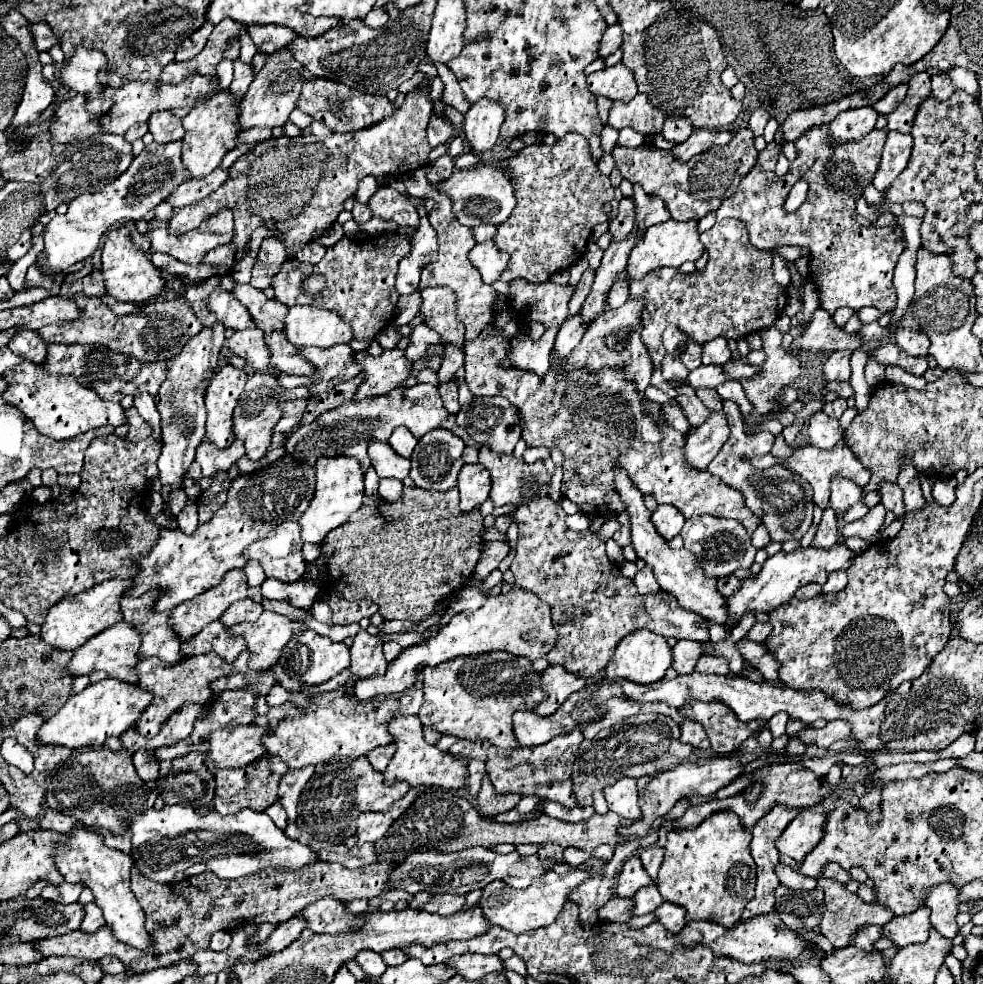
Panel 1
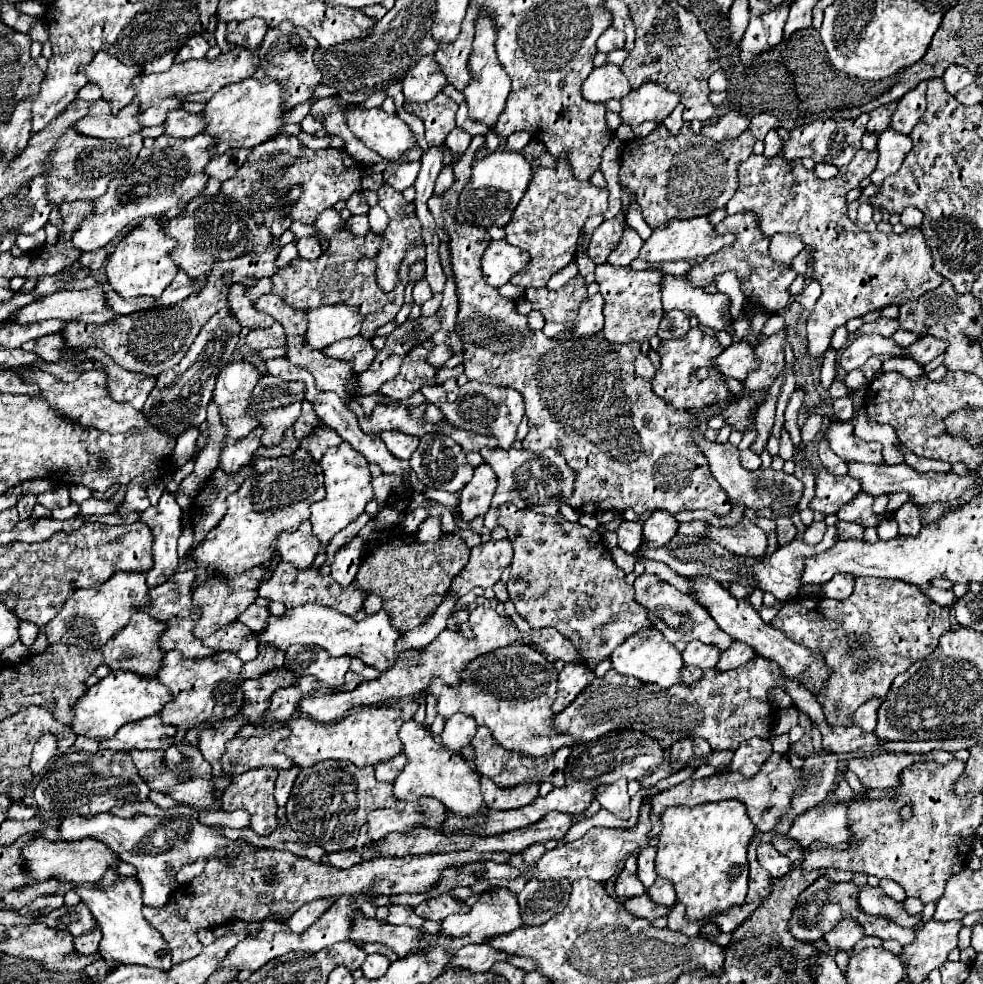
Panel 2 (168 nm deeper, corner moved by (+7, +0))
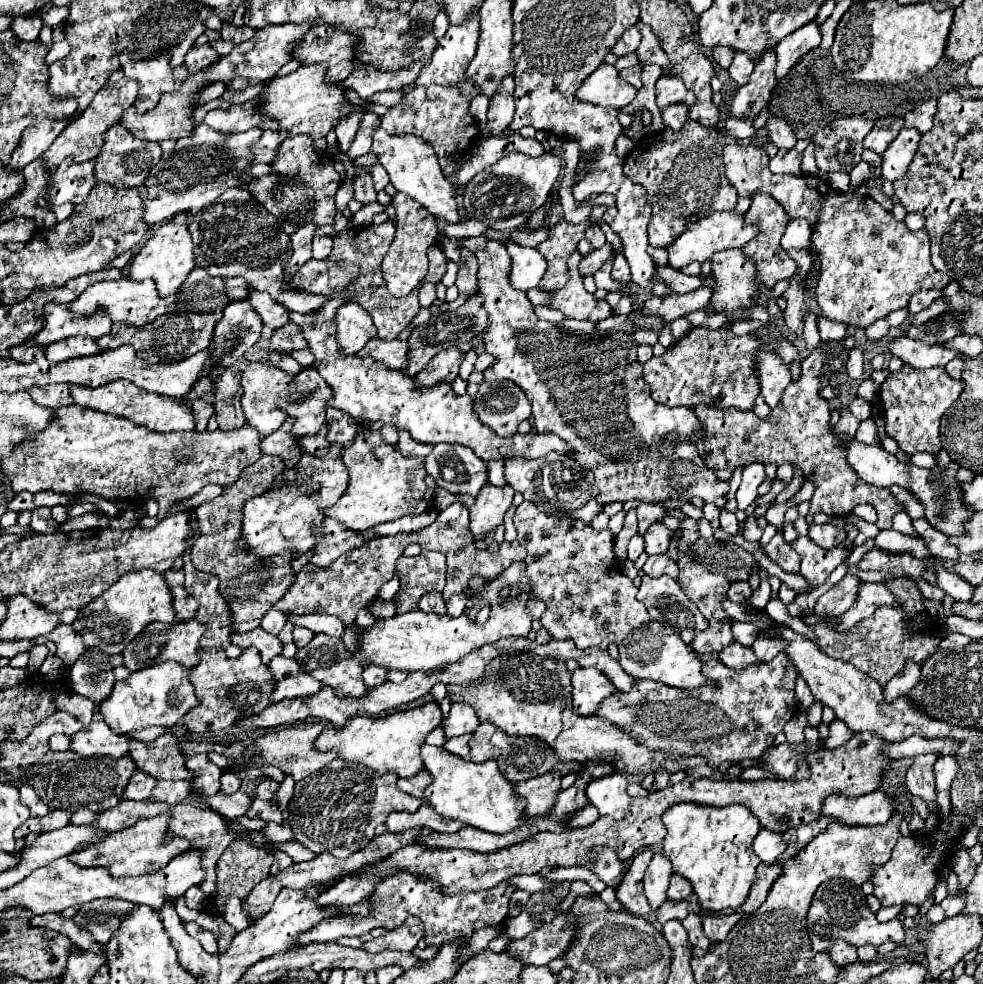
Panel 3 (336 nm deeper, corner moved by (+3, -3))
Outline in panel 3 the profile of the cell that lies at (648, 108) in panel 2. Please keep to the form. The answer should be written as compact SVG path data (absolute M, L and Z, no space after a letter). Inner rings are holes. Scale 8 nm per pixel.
M661 76L655 84L657 90L657 106L659 110L665 110L667 106L675 104L675 102L683 102L687 106L695 104L695 94L691 90L685 88L683 80L679 80L677 76Z

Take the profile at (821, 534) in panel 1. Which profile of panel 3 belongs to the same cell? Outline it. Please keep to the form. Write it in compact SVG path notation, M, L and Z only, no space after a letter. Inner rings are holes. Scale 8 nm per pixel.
M809 524L809 534L807 534L817 546L821 546L823 550L831 550L839 544L843 544L843 540L847 538L847 532L843 528L837 528L833 524Z

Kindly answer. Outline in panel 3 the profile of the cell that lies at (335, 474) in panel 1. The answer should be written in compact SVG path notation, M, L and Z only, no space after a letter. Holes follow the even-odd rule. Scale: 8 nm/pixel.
M365 430L359 434L359 438L343 450L343 462L349 470L349 488L325 510L325 516L339 518L339 522L351 526L351 530L363 532L407 514L423 514L429 510L429 500L435 498L435 490L425 484L425 460L405 458L397 446L381 438L379 430Z

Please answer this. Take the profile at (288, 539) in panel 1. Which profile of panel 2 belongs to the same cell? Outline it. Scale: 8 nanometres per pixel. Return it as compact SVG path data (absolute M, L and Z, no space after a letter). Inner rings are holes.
M303 521L295 531L283 531L277 535L277 545L275 545L275 555L281 557L281 563L291 563L295 569L309 569L315 555L319 549L319 541L315 539L315 535L311 533L311 523Z

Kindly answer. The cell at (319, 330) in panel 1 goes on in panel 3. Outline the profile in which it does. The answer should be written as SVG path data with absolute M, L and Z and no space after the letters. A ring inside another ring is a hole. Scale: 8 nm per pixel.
M347 302L337 312L337 340L345 354L357 354L371 338L377 336L375 324L365 308Z

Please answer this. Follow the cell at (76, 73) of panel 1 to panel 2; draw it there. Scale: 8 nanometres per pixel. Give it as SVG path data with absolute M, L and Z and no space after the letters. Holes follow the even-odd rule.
M99 51L91 63L79 65L79 73L89 79L89 85L97 85L105 101L111 103L111 111L131 103L135 91L131 91L131 79L139 75L141 67L123 65L107 51Z

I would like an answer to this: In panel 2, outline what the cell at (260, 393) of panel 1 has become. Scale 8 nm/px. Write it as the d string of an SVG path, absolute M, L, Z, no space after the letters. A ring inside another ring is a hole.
M263 375L259 383L253 389L251 403L247 407L247 415L255 417L259 421L259 427L263 427L261 435L261 447L273 447L275 443L281 441L283 431L295 423L295 419L301 413L301 401L303 401L303 383L301 381L281 381L279 377L273 375Z

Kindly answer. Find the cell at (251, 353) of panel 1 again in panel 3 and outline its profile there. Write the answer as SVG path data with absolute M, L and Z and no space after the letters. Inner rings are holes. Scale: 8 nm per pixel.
M287 322L283 328L279 328L273 338L269 340L269 348L275 352L295 352L301 348L307 348L307 340L303 338L301 328L295 322Z

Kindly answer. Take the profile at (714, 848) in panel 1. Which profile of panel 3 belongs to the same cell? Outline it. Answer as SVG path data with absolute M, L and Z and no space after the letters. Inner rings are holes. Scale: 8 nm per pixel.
M695 802L671 806L671 810L667 810L661 820L667 826L667 836L663 840L663 854L671 860L673 872L679 876L685 876L693 884L693 890L699 898L701 908L707 912L721 912L727 908L737 910L747 900L749 888L755 880L755 868L761 862L751 850L753 838L761 830L759 820L745 806L739 806L739 804L713 808L713 806L701 806Z

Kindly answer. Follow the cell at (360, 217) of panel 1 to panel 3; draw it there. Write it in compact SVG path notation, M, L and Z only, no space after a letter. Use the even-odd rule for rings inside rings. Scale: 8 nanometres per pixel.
M363 166L363 170L359 170L359 174L357 174L353 186L355 186L355 198L357 198L359 202L363 202L363 204L375 202L377 192L375 192L375 188L373 188L373 178L371 178L371 174L367 172L367 166Z

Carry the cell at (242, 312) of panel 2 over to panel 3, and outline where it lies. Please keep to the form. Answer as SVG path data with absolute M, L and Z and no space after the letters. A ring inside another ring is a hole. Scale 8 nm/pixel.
M251 292L247 302L251 302L251 306L255 306L255 310L261 314L261 320L265 326L281 328L289 322L291 310L279 304L275 298L271 298L271 294L267 292Z

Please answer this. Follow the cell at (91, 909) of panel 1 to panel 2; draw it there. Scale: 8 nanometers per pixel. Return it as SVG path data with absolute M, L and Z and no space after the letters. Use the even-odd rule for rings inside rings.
M93 927L89 933L75 937L75 949L77 949L79 953L89 955L89 953L97 951L99 941L101 941L101 931L99 931L99 927Z

